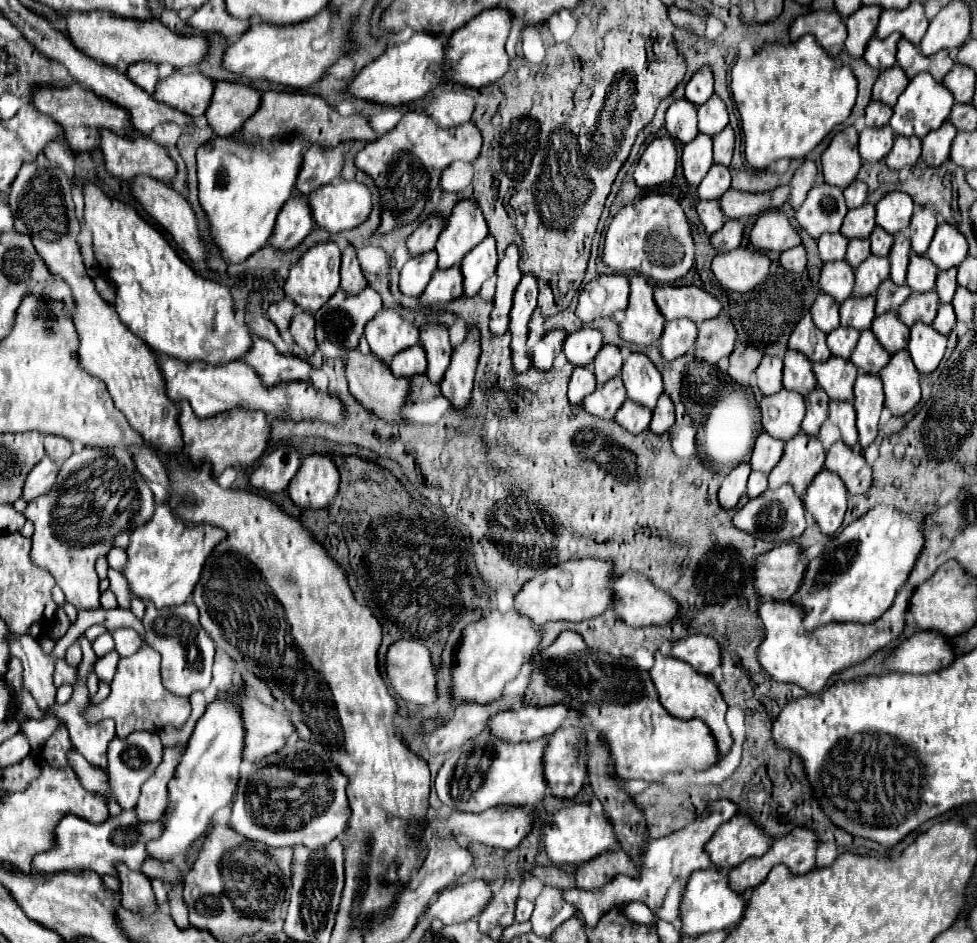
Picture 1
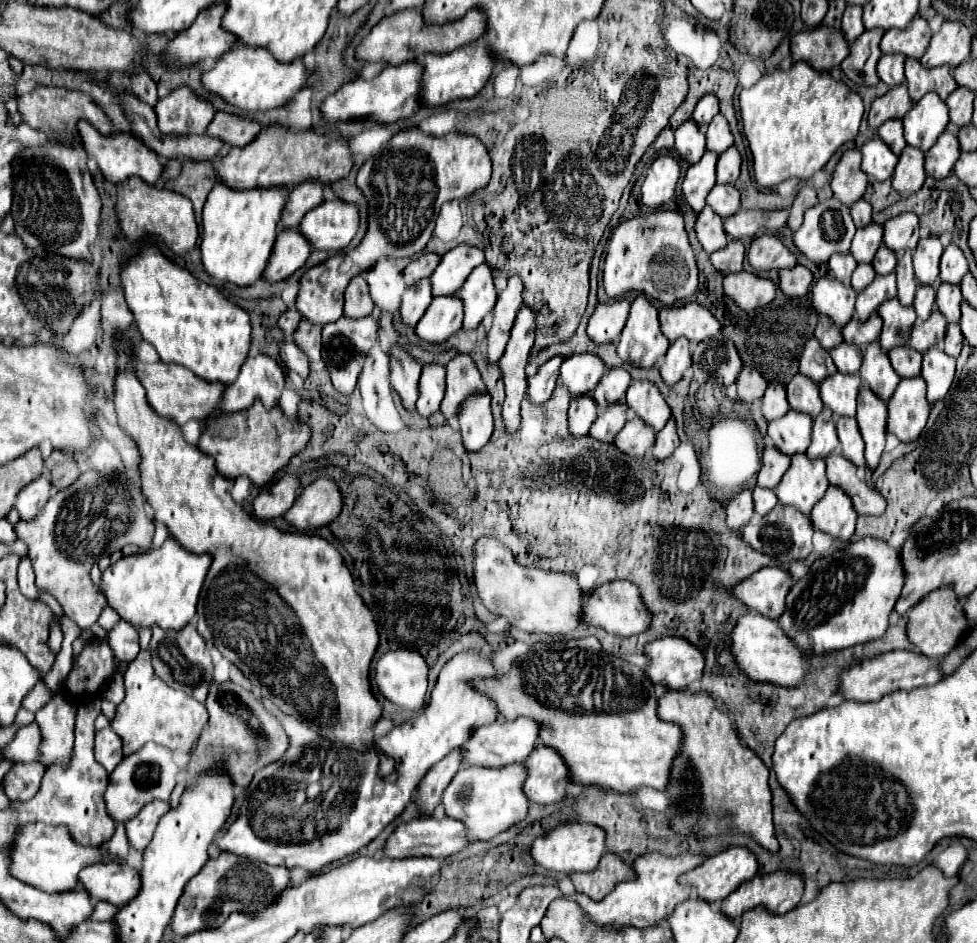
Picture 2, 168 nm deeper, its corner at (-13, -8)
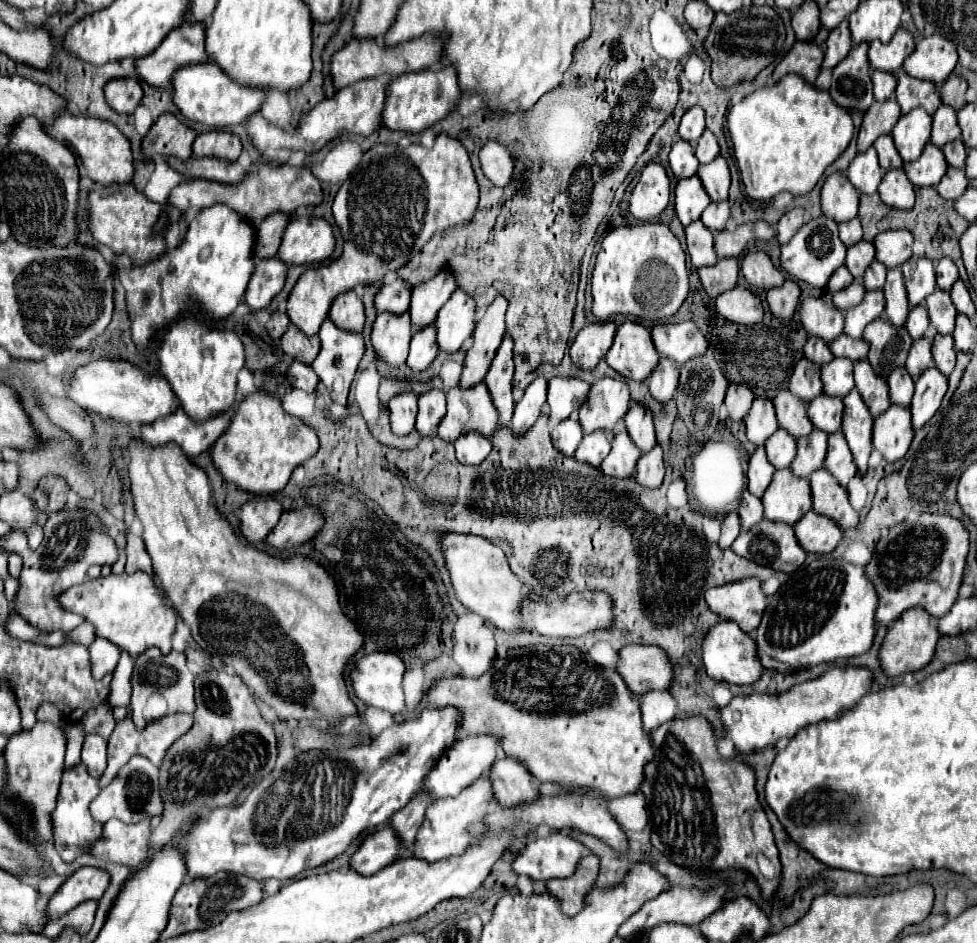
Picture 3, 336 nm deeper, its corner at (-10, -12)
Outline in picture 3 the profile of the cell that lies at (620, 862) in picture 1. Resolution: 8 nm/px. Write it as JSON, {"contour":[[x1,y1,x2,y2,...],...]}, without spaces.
{"contour":[[591,853,579,863,579,869,575,875,567,879,551,879,547,881,547,887,549,887,549,893,555,893,555,897,561,899,563,913,575,915,585,909,585,897,595,885,597,875,599,875,599,857]]}

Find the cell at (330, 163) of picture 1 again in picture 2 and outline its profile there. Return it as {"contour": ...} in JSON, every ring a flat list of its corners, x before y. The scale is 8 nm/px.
{"contour":[[306,181,294,189,290,189,286,197,286,205,282,209,282,217,278,227,280,229,296,229,302,217,322,203,322,189,324,185,318,181]]}

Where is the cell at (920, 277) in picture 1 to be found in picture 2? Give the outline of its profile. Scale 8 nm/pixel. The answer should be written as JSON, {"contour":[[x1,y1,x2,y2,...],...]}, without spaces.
{"contour":[[920,285,916,291,916,299,914,299,914,311,918,315,918,321,926,321,934,309,934,297,936,291,934,287,924,287]]}

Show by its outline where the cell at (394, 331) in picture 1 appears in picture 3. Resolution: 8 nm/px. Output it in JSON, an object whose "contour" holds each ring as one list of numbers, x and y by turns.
{"contour":[[403,391,389,401,391,429,395,435,409,435,415,429,417,415,417,395,413,391]]}

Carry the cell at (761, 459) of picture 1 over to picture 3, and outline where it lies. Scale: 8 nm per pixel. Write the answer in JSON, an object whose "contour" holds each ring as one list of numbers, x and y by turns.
{"contour":[[757,447,757,451,749,459,749,471,747,471,749,491,757,497,763,497,763,493,769,487,775,471,777,469,765,457,765,447]]}

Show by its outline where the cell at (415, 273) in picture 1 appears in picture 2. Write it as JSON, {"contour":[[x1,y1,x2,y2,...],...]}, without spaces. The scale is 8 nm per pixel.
{"contour":[[428,279,406,289,402,295,402,301,400,301,402,323,408,327,414,327,420,321,420,317,424,315,430,301,432,301,432,295,430,295,430,281]]}

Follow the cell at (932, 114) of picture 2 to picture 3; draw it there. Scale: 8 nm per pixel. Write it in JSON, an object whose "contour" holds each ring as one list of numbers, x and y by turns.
{"contour":[[921,107,913,109,907,115,901,115,891,135,903,161,915,161,921,157,925,145,931,139,931,125,931,115]]}

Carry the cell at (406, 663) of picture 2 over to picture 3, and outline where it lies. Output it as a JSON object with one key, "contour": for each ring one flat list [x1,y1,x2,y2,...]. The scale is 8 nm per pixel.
{"contour":[[395,653,365,655,351,673,355,695,367,705,397,715,405,709,403,673,405,665]]}

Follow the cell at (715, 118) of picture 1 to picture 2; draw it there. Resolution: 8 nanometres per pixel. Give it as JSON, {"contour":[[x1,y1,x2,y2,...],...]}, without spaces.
{"contour":[[718,113,706,129,706,149,720,155,728,147,732,147,732,143,734,143,734,137,730,133,730,127,728,127,726,119]]}

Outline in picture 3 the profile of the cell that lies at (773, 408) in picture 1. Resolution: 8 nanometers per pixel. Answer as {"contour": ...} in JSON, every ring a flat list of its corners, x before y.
{"contour":[[777,429,777,433,773,433,765,441,765,451,767,459,777,469,785,469,797,455,797,437,791,437,791,433,787,433,785,429]]}

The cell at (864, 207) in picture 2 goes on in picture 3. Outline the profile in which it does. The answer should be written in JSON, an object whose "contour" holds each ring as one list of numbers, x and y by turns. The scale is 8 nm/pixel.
{"contour":[[855,217,851,221,845,221,845,223,839,223,839,237,847,247,857,243,863,237,863,227,861,227,859,217]]}

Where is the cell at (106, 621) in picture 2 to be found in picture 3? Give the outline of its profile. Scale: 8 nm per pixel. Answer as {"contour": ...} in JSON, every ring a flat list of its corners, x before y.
{"contour":[[85,621,83,625,79,625,75,631,69,633,69,639,75,641,75,643,81,643,81,645,91,645,95,641,95,627,89,625,89,621]]}

